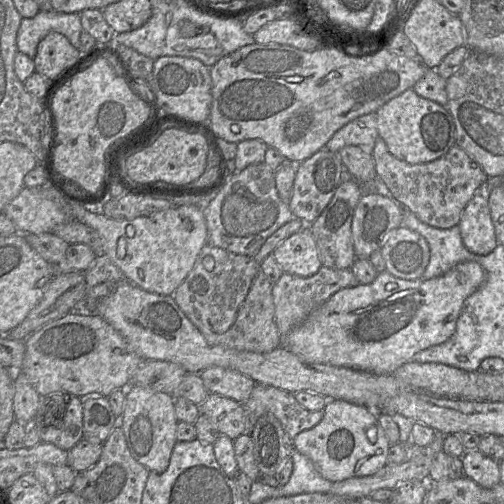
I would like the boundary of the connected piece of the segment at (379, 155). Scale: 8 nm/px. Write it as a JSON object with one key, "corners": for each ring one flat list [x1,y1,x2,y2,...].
{"corners":[[378,136,372,157,381,188,411,211,425,224,439,229,456,226,467,203,479,190,486,190,488,196,489,177,468,154,456,144,441,157,423,164,409,164,394,157,384,140]]}

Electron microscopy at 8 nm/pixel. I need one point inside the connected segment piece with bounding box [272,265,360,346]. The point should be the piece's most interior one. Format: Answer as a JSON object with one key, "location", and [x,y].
{"location":[295,297]}

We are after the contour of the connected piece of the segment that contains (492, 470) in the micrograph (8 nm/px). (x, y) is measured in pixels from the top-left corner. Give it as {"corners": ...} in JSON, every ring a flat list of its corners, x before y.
{"corners":[[478,449,466,451,461,457,465,476,485,489,500,483,499,462,486,457]]}

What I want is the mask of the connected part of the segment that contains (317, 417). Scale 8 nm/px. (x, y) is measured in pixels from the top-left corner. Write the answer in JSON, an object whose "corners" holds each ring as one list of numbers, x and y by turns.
{"corners":[[256,383,249,399,242,404,247,417,247,432,250,433,258,418,273,413,285,432,294,440,302,431,316,426,324,417,324,409,309,411,288,391]]}

